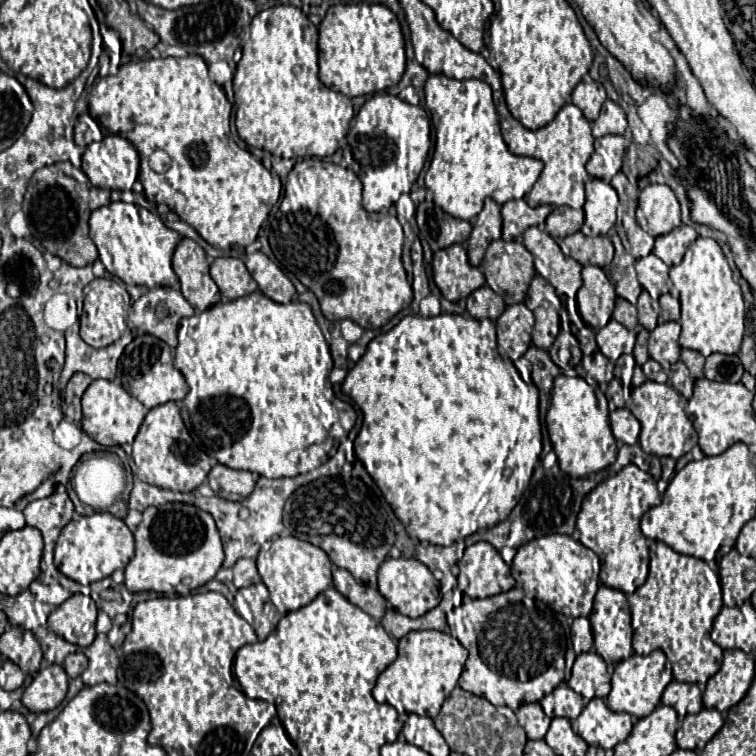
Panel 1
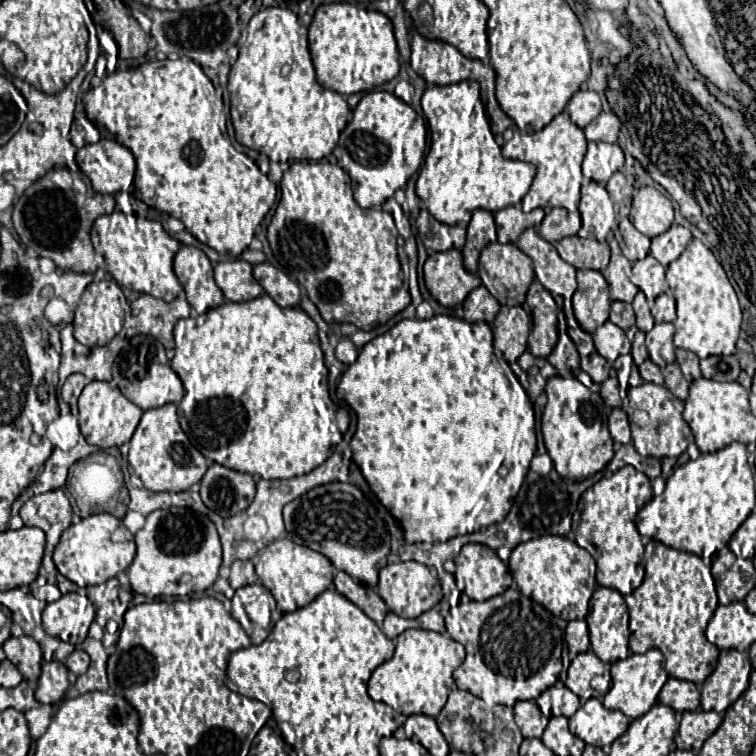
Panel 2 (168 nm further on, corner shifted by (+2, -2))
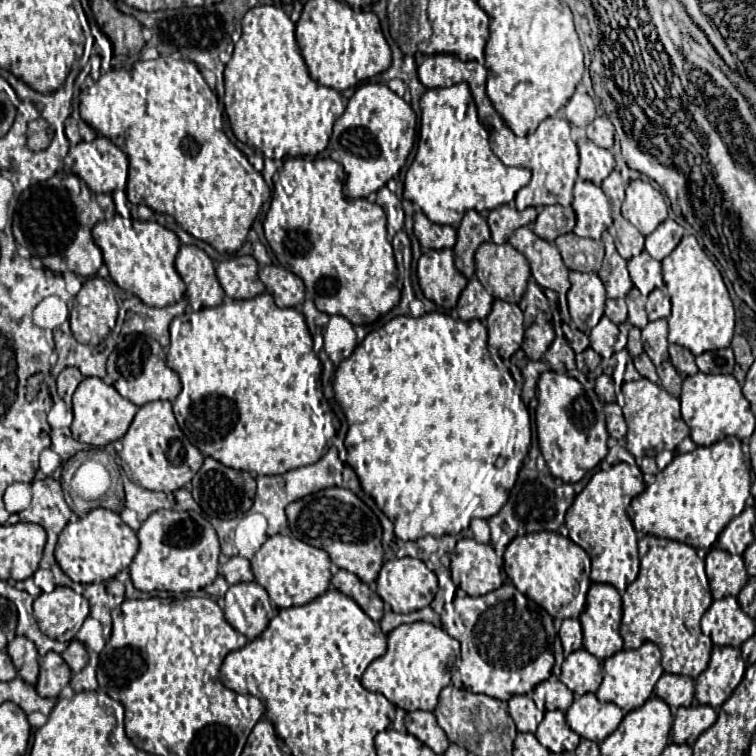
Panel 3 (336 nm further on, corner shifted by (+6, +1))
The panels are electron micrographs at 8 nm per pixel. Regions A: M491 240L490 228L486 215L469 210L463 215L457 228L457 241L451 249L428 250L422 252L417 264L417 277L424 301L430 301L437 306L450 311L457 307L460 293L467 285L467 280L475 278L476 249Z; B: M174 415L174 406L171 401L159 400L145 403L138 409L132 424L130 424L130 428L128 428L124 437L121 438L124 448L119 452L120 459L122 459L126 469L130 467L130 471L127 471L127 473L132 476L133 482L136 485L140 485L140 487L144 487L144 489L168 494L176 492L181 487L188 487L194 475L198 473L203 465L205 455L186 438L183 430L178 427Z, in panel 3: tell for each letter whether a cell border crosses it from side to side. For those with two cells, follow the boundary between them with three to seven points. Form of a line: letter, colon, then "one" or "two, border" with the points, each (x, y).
A: two, border (453, 248), (454, 266), (466, 280)
B: one

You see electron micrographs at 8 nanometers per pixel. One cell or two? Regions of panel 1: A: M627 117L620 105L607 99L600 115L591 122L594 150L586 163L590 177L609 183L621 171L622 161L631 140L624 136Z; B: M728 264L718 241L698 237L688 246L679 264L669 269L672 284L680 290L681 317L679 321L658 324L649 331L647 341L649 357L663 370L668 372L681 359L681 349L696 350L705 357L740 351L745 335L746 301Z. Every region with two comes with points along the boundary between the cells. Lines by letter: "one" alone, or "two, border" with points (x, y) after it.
A: two, border (623, 135), (606, 134), (594, 138)
B: two, border (679, 321), (678, 345), (681, 348)

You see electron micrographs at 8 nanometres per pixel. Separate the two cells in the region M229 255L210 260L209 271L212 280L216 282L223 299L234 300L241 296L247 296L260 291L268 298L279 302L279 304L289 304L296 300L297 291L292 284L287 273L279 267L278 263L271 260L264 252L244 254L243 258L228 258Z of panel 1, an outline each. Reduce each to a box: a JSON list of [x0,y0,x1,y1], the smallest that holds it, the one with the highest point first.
[[243,251,296,304],[209,255,259,300]]

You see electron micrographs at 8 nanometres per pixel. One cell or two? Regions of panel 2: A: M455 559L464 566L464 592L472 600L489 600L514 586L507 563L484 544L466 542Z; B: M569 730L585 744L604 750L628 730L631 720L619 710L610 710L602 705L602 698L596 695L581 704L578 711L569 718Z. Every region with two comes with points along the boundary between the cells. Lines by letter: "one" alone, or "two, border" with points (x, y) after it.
A: one
B: one

